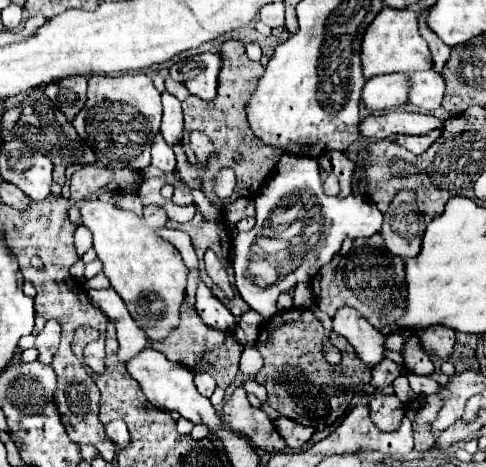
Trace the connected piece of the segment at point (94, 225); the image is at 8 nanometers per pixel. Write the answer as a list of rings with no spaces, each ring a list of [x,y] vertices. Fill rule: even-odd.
[[[88,199],[82,203],[82,223],[94,235],[94,249],[104,265],[104,275],[150,343],[160,343],[178,327],[180,305],[186,297],[188,267],[180,251],[156,235],[156,229],[164,227],[166,221],[166,211],[154,205],[148,205],[144,217],[138,217],[108,201]]]

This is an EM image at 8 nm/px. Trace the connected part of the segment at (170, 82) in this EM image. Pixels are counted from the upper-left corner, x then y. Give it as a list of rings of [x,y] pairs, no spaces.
[[[166,77],[166,91],[170,93],[170,95],[174,95],[178,101],[184,101],[190,93],[188,93],[188,89],[182,85],[182,83],[176,83],[174,79],[170,79],[170,77]]]

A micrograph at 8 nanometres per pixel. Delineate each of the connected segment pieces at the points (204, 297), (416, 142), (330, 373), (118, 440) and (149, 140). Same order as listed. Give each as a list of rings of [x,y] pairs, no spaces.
[[[200,283],[196,291],[196,313],[206,323],[206,327],[218,331],[232,331],[234,329],[234,315],[214,297],[214,293]]]
[[[442,127],[426,133],[426,135],[420,135],[420,137],[408,137],[408,135],[398,135],[398,143],[402,147],[406,147],[408,151],[412,151],[414,155],[422,155],[442,133]]]
[[[288,309],[290,313],[276,313],[262,323],[256,339],[256,349],[264,357],[264,367],[256,373],[256,381],[268,389],[268,405],[274,407],[282,417],[294,419],[302,425],[330,427],[348,409],[350,399],[364,383],[362,377],[370,377],[372,369],[358,359],[354,347],[346,339],[332,333],[332,341],[346,353],[340,367],[332,369],[322,355],[324,327],[316,315],[308,309]]]
[[[112,421],[106,425],[106,435],[120,447],[128,447],[128,441],[130,441],[130,435],[128,435],[128,427],[122,423],[122,421]]]
[[[124,73],[124,75],[92,75],[88,79],[86,105],[72,125],[82,141],[94,151],[96,159],[110,169],[132,167],[142,171],[150,165],[150,147],[160,133],[162,103],[150,75]]]

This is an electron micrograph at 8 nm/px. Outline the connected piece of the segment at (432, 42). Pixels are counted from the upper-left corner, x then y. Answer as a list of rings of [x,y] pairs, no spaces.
[[[426,9],[418,15],[418,19],[420,19],[420,35],[426,39],[426,43],[428,43],[428,47],[430,47],[430,53],[432,53],[432,61],[434,61],[434,65],[432,65],[432,69],[436,71],[436,73],[442,73],[442,69],[444,69],[444,65],[446,65],[446,61],[450,59],[450,47],[448,45],[444,45],[440,39],[438,39],[438,35],[434,35],[428,27],[426,27]]]

